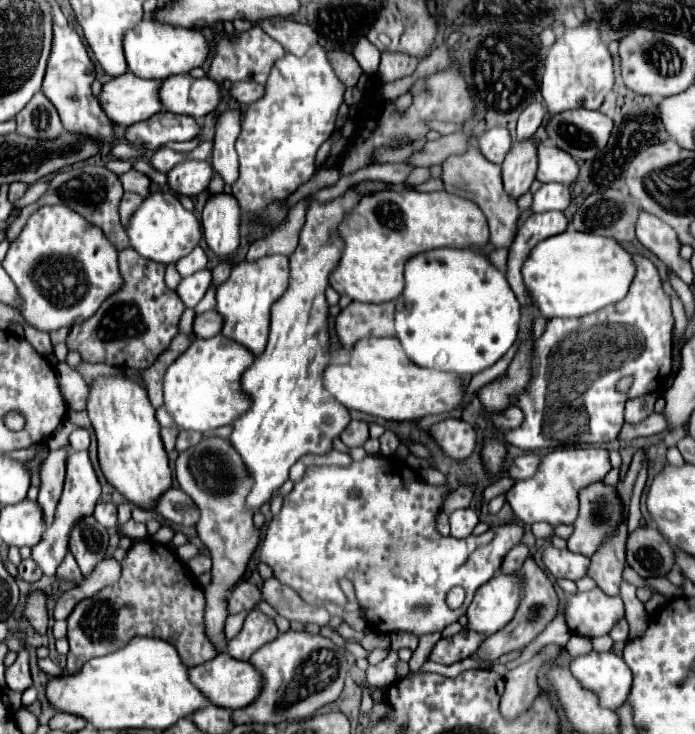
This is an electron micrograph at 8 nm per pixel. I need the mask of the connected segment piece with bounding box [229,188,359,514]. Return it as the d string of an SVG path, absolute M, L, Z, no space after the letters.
M351 188L351 190L347 190L341 198L335 198L333 202L327 202L327 204L317 204L317 202L313 202L313 204L309 206L307 220L305 220L305 226L303 226L303 230L301 230L301 238L299 238L299 248L289 256L289 264L291 264L291 284L289 284L289 288L287 288L287 292L275 302L275 308L271 308L271 332L269 332L267 348L265 348L263 356L259 356L259 360L255 360L255 362L247 368L247 372L243 374L243 378L241 378L241 388L243 388L243 392L251 398L251 408L249 408L247 412L243 412L243 414L233 422L233 432L231 432L231 436L229 436L229 442L231 442L231 446L239 452L239 456L243 458L243 464L245 464L249 476L253 478L253 486L251 486L251 492L247 494L247 504L245 504L247 510L249 510L251 514L257 514L259 508L261 508L265 502L271 500L273 492L277 492L277 490L283 486L283 482L287 482L287 478L289 478L289 468L291 468L303 454L323 454L323 452L329 452L329 450L331 450L331 442L333 442L333 438L339 436L339 432L343 432L343 428L345 428L345 426L349 424L349 420L351 420L351 418L349 418L349 410L345 410L343 404L339 404L339 402L337 402L337 400L323 388L321 372L323 372L323 368L327 366L327 352L329 352L329 330L327 330L327 300L325 300L325 288L329 286L329 282L327 282L327 280L329 280L329 274L331 274L331 270L335 268L335 264L339 262L341 248L343 248L343 242L339 240L339 234L337 234L337 226L339 226L339 222L343 220L345 212L351 210L357 202L359 202L359 194L353 192L353 188Z

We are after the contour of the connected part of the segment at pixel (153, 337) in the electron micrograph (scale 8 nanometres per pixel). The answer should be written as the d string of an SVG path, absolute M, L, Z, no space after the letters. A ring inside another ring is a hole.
M133 248L119 252L119 270L123 284L101 308L85 322L71 328L67 346L77 350L85 362L103 362L119 368L149 368L179 334L179 320L185 304L175 290L165 284L165 264L141 258ZM137 272L143 276L137 278Z

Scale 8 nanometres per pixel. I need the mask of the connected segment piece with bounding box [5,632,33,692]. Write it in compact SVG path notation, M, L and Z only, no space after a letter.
M19 632L19 640L21 640L23 648L17 652L15 664L7 668L5 680L7 680L7 686L11 690L25 692L33 684L33 680L31 680L31 672L29 672L29 650L27 650L27 642L25 642L25 634L23 632Z

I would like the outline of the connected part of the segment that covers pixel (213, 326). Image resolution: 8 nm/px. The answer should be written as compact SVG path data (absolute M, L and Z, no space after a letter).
M209 310L197 314L197 318L193 320L193 334L197 338L211 338L219 334L219 326L221 326L221 316L215 310Z

